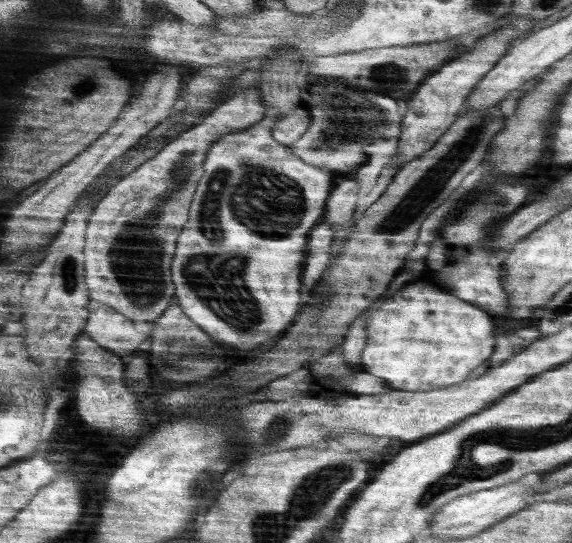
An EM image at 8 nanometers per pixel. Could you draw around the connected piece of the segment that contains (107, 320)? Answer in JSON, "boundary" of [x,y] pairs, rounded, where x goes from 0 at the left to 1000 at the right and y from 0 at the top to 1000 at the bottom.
{"boundary":[[[159,552],[147,558],[147,571],[154,575],[147,608],[178,643],[213,657],[250,641],[248,630],[255,634],[259,608],[245,604],[245,597],[234,597],[215,578],[178,571],[171,564],[164,567]]]}

